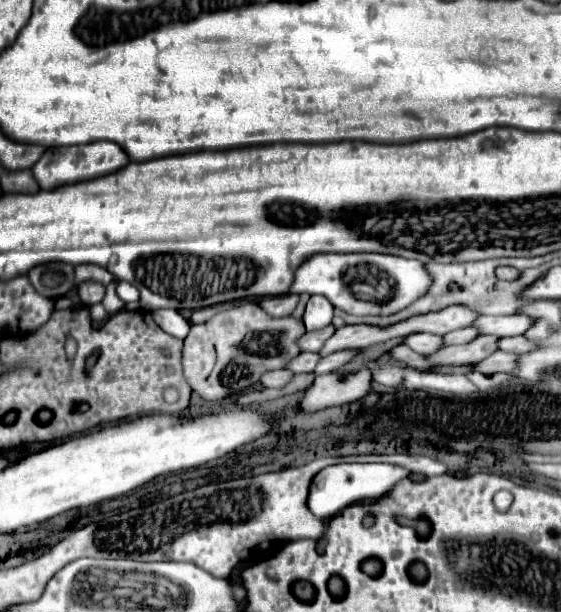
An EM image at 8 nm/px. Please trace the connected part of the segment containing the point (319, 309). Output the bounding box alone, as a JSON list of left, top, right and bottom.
[303,296,333,332]

